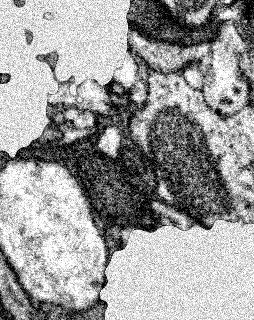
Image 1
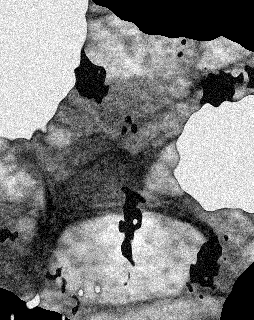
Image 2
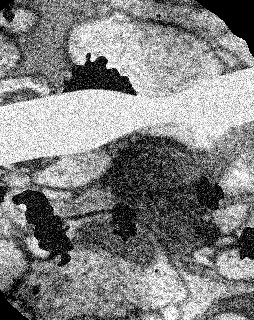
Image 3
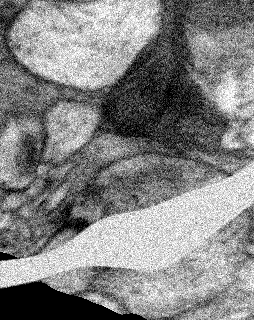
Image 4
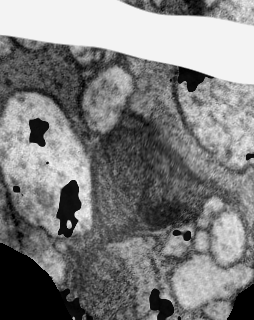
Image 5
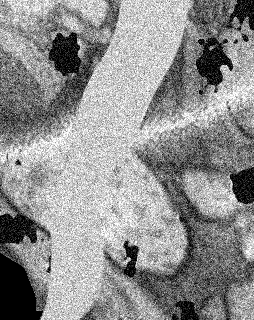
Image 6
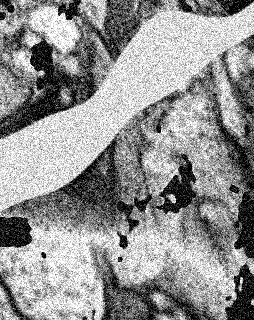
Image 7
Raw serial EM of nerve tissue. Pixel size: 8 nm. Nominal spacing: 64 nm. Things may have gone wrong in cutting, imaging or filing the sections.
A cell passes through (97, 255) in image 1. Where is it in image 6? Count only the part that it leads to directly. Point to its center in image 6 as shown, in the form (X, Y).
(112, 202)

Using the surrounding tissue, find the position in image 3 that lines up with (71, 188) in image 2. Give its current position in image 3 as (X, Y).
(178, 180)

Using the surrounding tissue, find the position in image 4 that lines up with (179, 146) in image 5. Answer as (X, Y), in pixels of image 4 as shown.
(165, 143)

